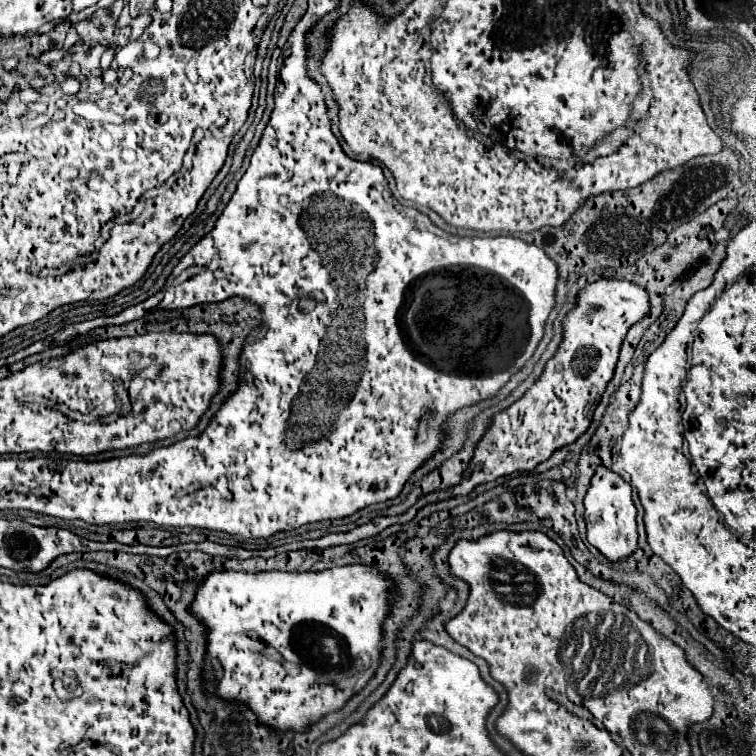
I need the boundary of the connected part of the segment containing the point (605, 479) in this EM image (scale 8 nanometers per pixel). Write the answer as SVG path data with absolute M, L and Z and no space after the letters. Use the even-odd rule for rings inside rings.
M598 468L584 498L584 520L588 528L588 542L598 548L608 562L620 564L628 560L638 550L638 524L636 524L636 506L630 494L630 486L620 478L620 474Z

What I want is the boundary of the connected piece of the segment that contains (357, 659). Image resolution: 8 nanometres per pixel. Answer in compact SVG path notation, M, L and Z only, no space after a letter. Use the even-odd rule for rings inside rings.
M360 564L342 566L342 568L328 568L328 570L320 570L320 572L312 572L312 570L296 570L296 572L280 572L280 570L272 570L272 572L232 572L232 570L222 570L222 572L210 572L210 576L204 578L200 582L200 586L196 588L196 596L190 604L190 614L206 628L204 630L204 638L206 638L204 660L216 664L214 666L214 674L218 678L216 696L220 700L238 702L238 704L250 708L256 714L256 720L262 726L276 732L276 734L308 732L326 714L342 710L346 706L346 702L354 694L358 694L362 688L366 688L368 680L376 674L376 670L380 666L380 660L382 660L382 650L384 650L382 626L384 626L384 620L390 616L392 606L394 606L396 596L398 596L394 592L394 588L396 588L396 584L386 572L378 572L376 568L360 566ZM264 648L274 648L280 654L280 660L264 658L260 654L260 650L264 650Z

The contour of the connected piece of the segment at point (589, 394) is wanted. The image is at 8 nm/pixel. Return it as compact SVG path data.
M602 278L598 282L588 284L580 292L576 308L568 312L568 316L562 322L564 342L560 344L556 356L546 364L542 378L518 402L514 402L508 410L500 412L494 418L494 424L484 434L484 440L478 444L474 458L470 462L468 474L464 476L460 486L422 496L402 516L374 518L372 522L360 528L354 528L350 532L332 533L318 540L292 542L276 548L274 554L288 552L288 550L304 550L304 548L324 550L340 544L356 544L358 540L380 534L384 528L392 524L410 522L416 516L416 512L426 504L450 500L456 496L468 496L476 486L494 482L514 472L532 472L540 462L548 460L556 450L568 444L574 444L590 428L594 408L598 406L598 402L602 400L602 394L606 392L606 386L614 378L614 368L618 364L622 340L626 338L628 328L644 320L648 314L650 314L650 298L646 288L630 280L610 280L610 278Z

